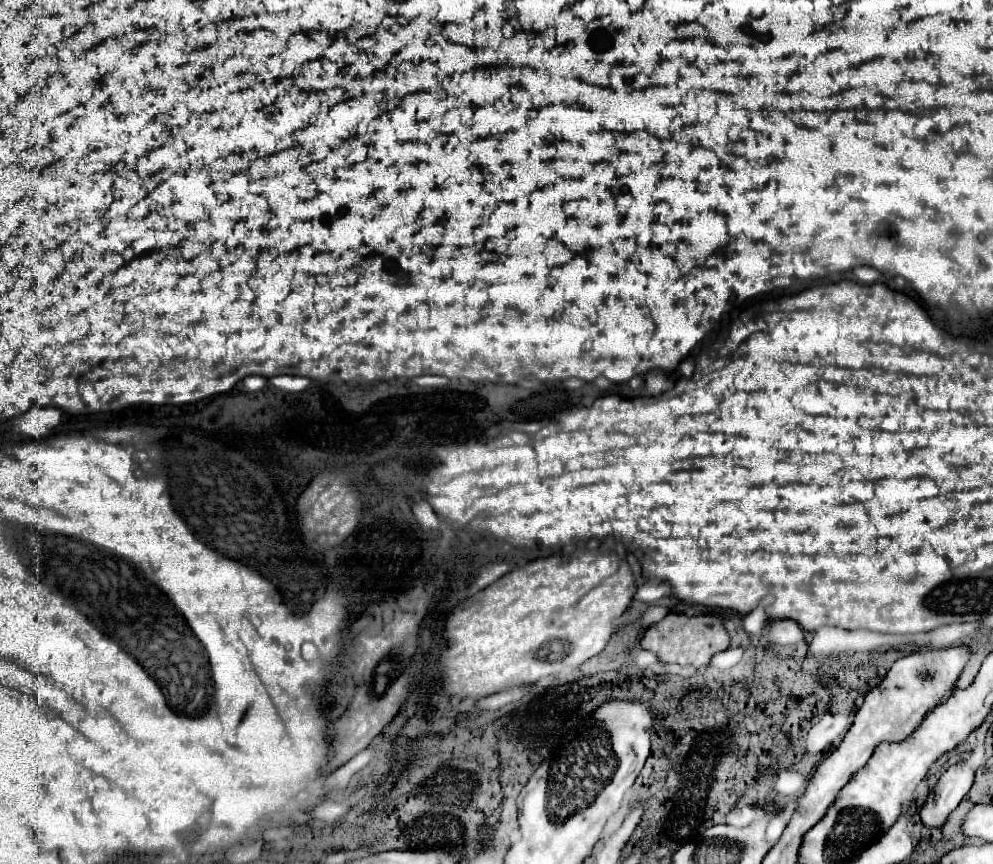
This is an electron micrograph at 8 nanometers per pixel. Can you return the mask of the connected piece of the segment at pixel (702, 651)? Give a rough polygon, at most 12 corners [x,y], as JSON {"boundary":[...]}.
{"boundary":[[668,614],[642,648],[666,664],[704,668],[730,646],[716,614]]}

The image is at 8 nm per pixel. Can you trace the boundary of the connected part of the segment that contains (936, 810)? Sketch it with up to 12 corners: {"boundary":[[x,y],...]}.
{"boundary":[[950,766],[920,810],[926,828],[946,824],[968,794],[974,772]]}

